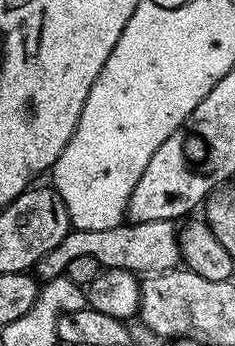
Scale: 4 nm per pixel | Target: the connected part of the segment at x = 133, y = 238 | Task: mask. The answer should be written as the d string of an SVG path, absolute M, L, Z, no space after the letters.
M170 220L162 222L142 222L133 224L125 222L114 226L114 230L78 230L73 228L46 254L34 269L35 275L41 281L58 278L65 275L74 262L74 258L95 258L101 269L130 270L137 274L168 272L181 263L180 233L177 225Z

